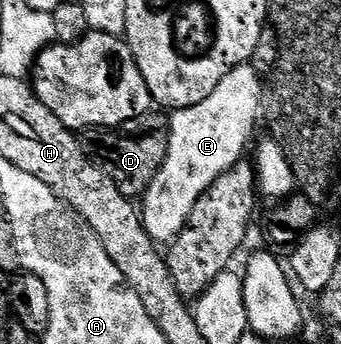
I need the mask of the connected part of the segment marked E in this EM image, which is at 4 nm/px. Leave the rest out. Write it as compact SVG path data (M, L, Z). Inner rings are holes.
M245 63L235 68L219 83L217 90L213 90L213 94L209 94L209 98L205 98L197 106L181 108L170 113L171 132L169 131L167 157L161 170L153 177L151 185L141 197L143 225L156 244L174 244L175 239L187 227L187 220L193 214L197 202L206 196L207 191L223 174L244 159L243 151L255 132L255 123L259 120L259 107L263 104L263 84L251 67L250 63Z

